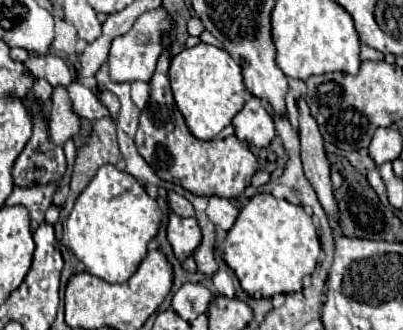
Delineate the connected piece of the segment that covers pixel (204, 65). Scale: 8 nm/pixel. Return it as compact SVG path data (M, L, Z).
M198 43L192 49L180 51L176 57L172 57L168 75L176 105L184 115L188 129L202 141L214 139L224 127L232 123L234 115L244 105L246 87L242 81L242 69L224 49L214 45Z

